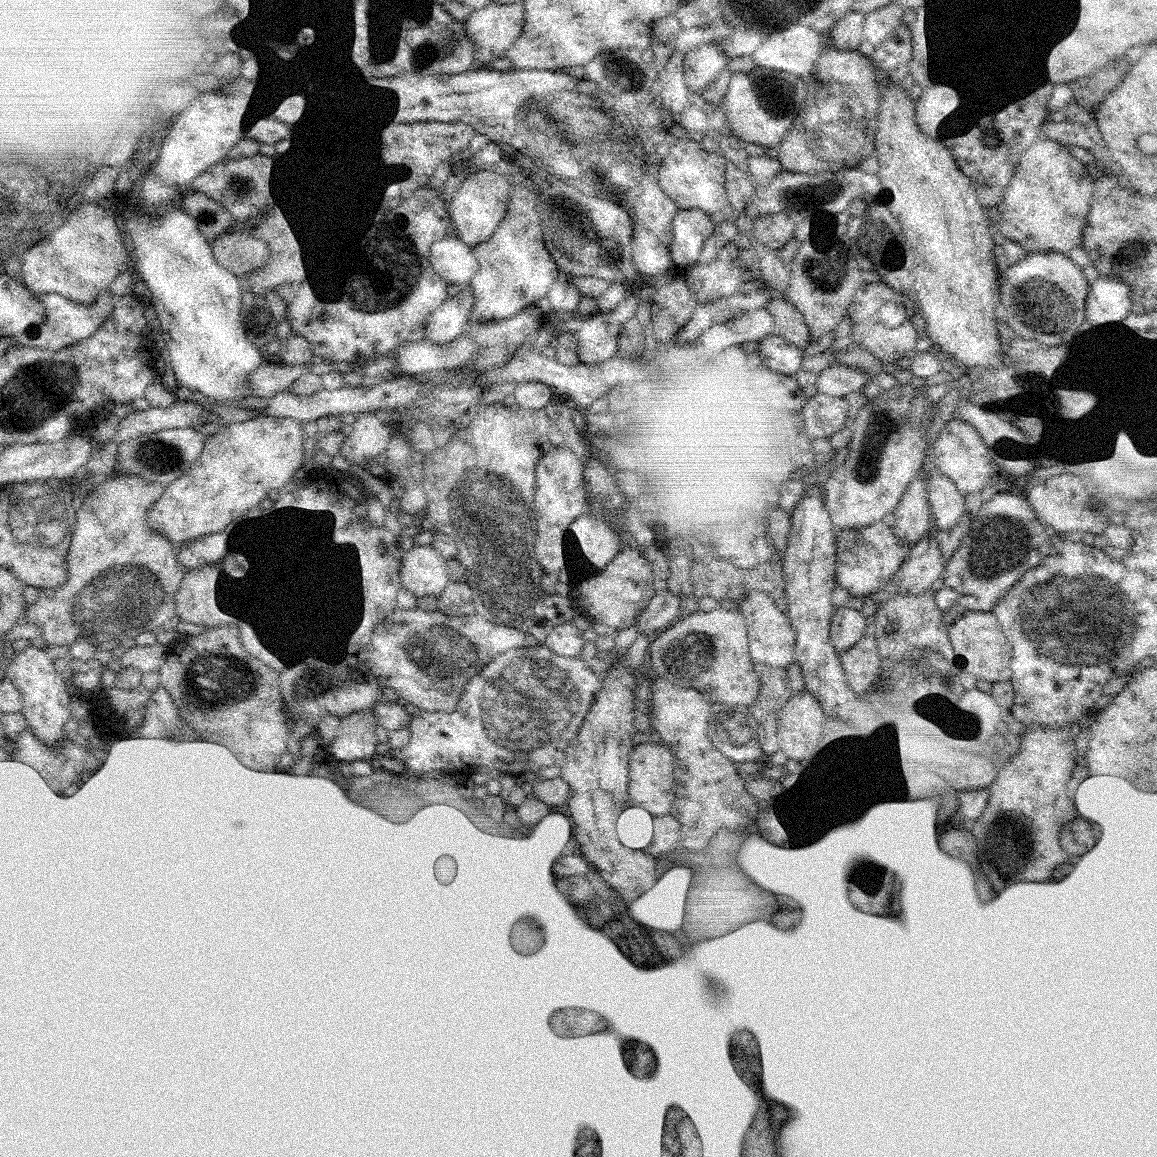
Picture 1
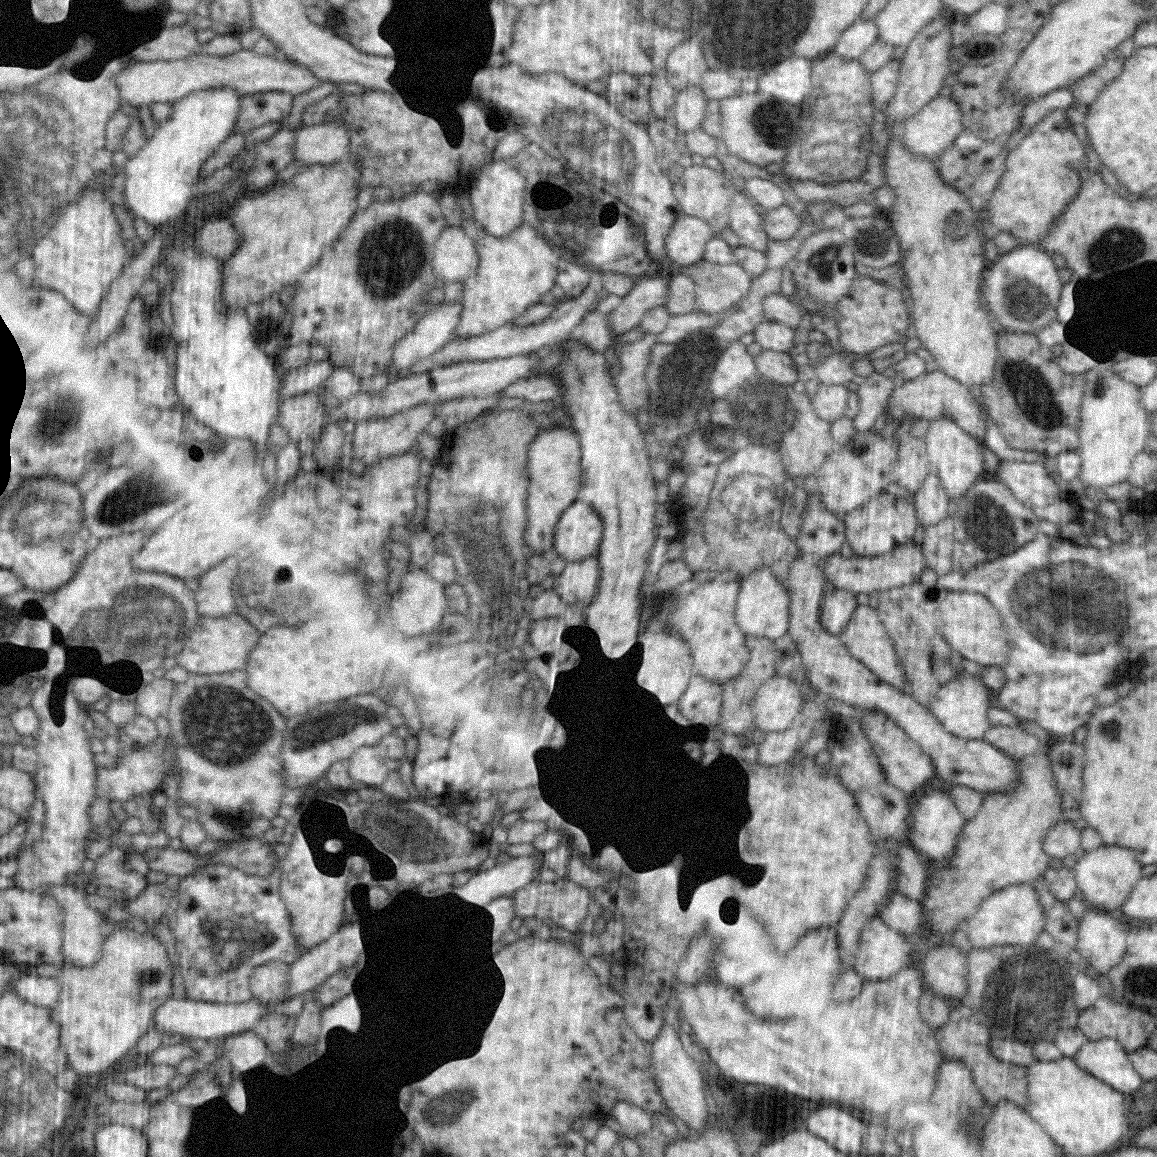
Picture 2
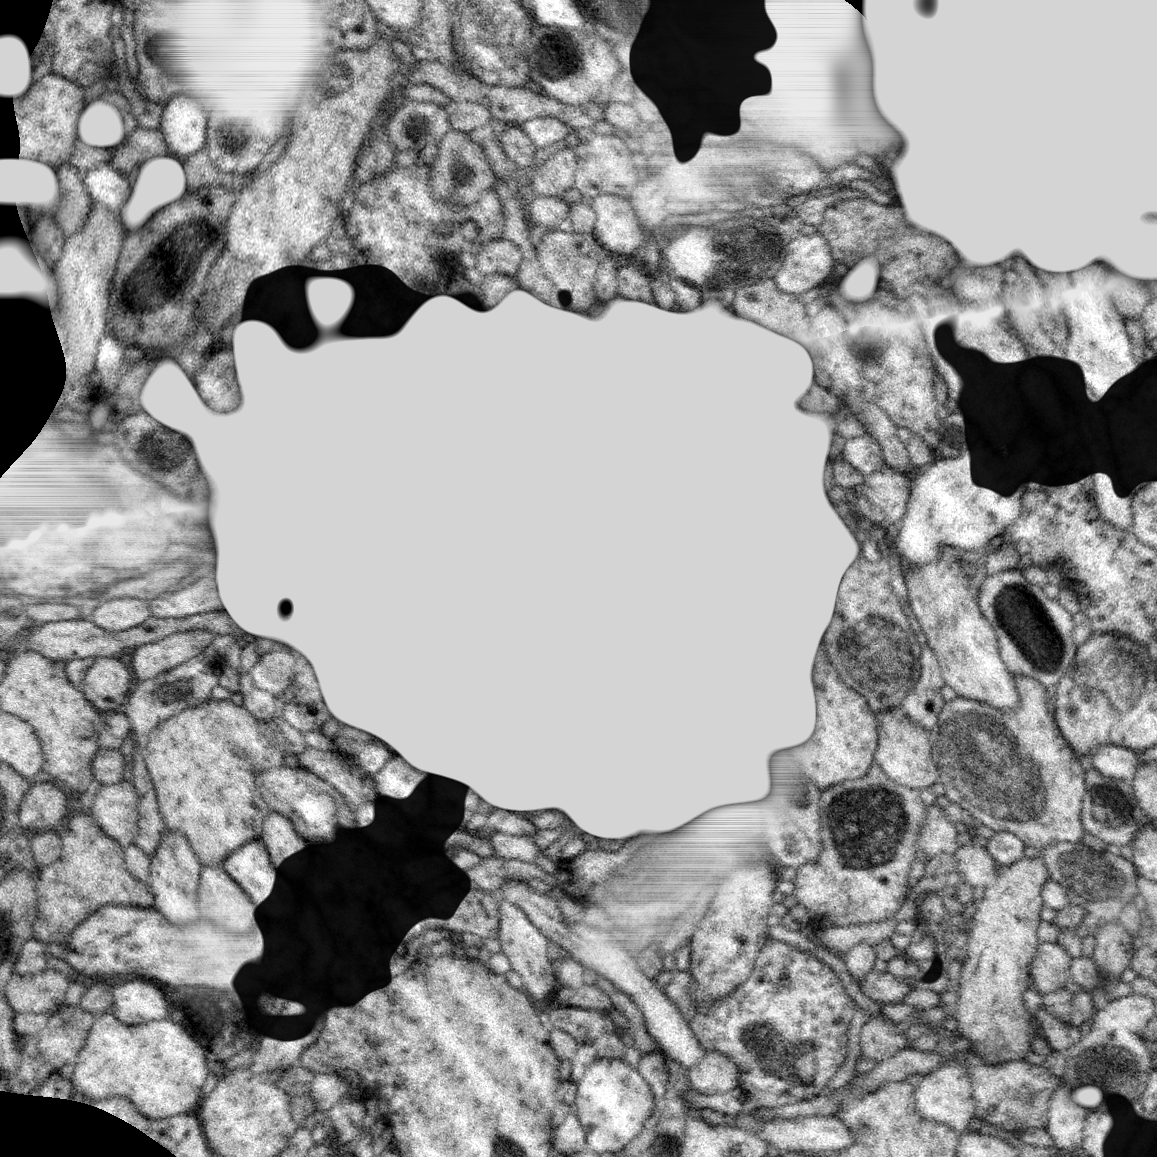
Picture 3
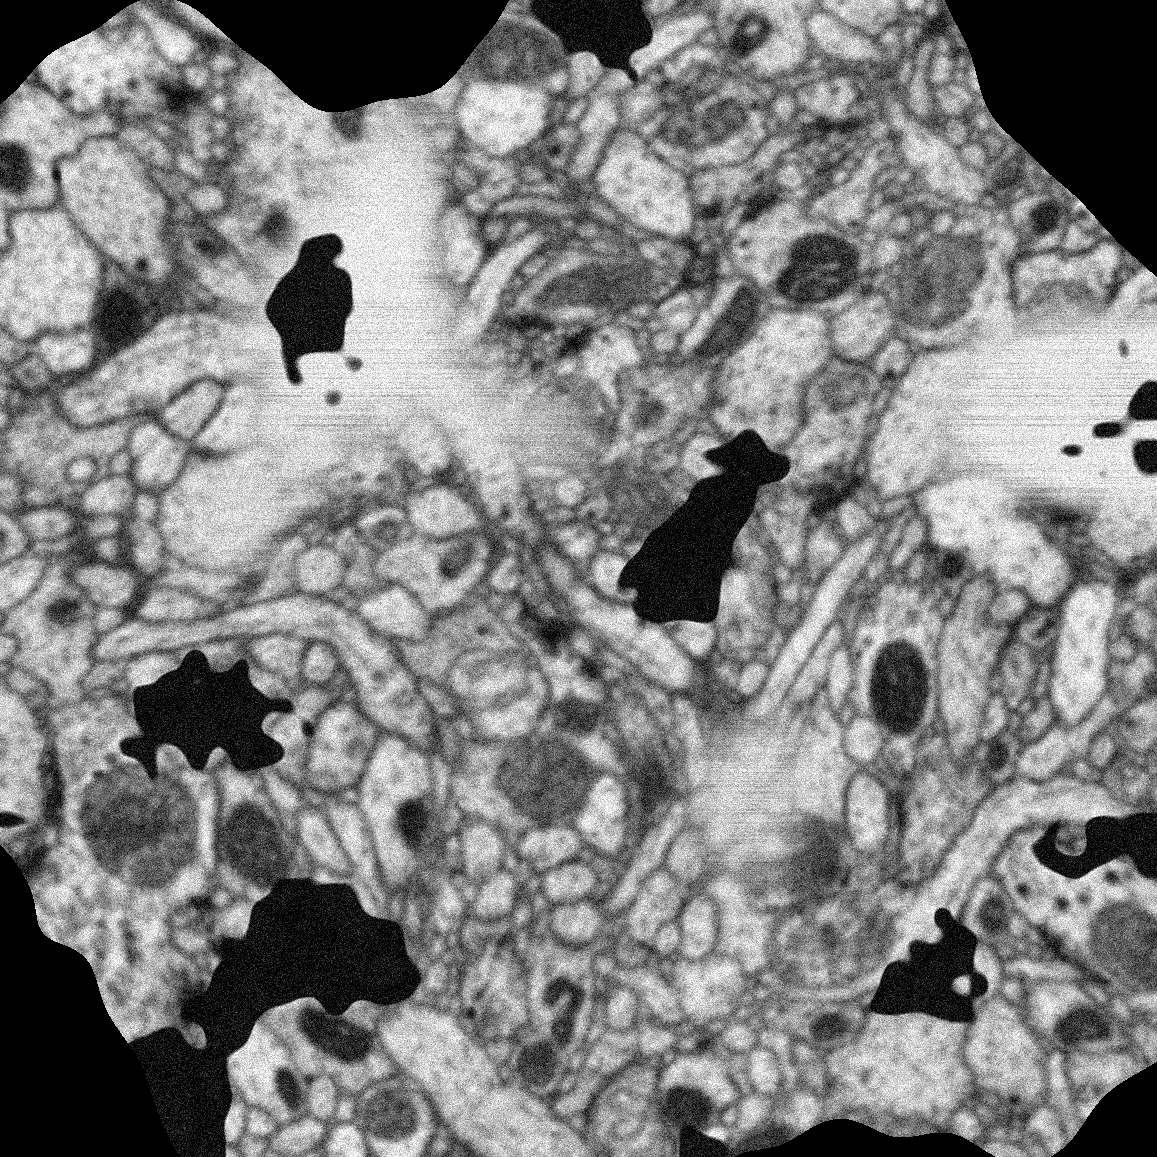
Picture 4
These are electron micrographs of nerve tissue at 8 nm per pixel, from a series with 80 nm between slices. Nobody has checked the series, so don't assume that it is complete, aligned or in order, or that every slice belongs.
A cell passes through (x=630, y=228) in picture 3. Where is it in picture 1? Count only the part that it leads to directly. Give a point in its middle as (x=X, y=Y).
(x=690, y=228)

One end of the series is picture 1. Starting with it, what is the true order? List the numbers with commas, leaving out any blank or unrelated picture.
1, 4, 2, 3

